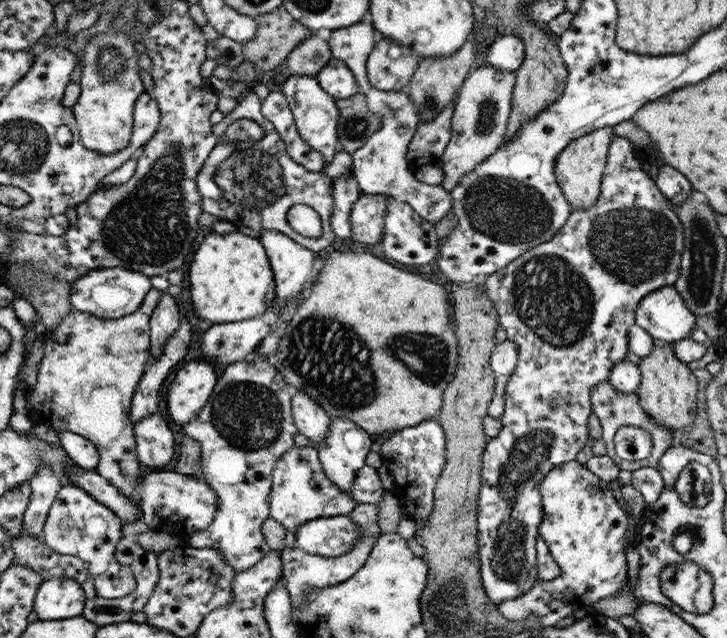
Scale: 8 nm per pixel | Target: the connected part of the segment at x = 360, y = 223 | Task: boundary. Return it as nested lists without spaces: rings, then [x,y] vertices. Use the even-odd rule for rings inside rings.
[[[361,193],[350,213],[351,239],[373,245],[382,243],[386,211],[387,195]]]

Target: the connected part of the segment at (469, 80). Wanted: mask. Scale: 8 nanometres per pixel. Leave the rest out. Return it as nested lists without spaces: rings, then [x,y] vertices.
[[[490,65],[474,68],[464,79],[451,118],[451,139],[444,154],[436,161],[444,171],[444,182],[440,185],[447,191],[456,188],[463,176],[492,156],[505,142],[514,85],[515,73],[501,71]]]

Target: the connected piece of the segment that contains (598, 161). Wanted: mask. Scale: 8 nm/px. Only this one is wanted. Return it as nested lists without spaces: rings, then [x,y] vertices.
[[[611,126],[597,128],[587,135],[572,140],[558,155],[555,161],[554,175],[557,178],[559,187],[566,195],[566,200],[571,204],[573,210],[586,210],[590,208],[600,196],[602,175],[607,163],[610,143],[614,135],[613,127]]]

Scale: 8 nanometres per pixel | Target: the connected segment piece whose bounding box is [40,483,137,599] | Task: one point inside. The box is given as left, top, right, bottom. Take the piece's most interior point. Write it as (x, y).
(78, 525)

